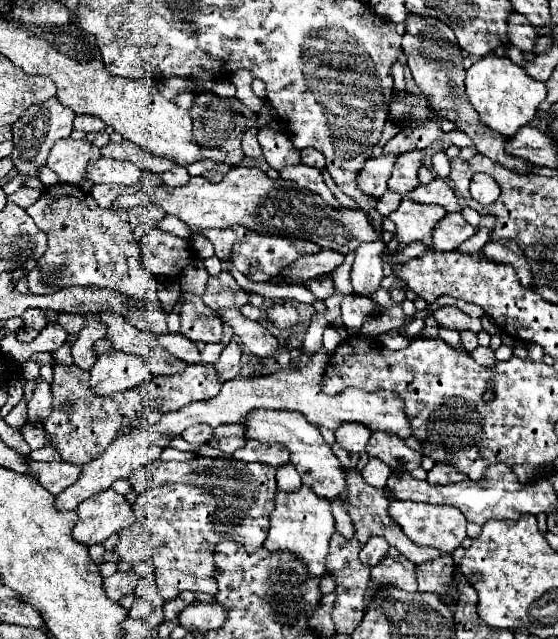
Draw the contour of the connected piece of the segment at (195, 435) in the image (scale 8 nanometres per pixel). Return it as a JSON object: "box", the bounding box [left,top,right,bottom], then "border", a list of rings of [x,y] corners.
{"box":[183,425,211,449],"border":[[[201,425],[201,427],[189,427],[187,431],[183,431],[183,439],[187,443],[191,443],[195,449],[205,445],[209,439],[211,439],[211,429],[207,425]]]}

